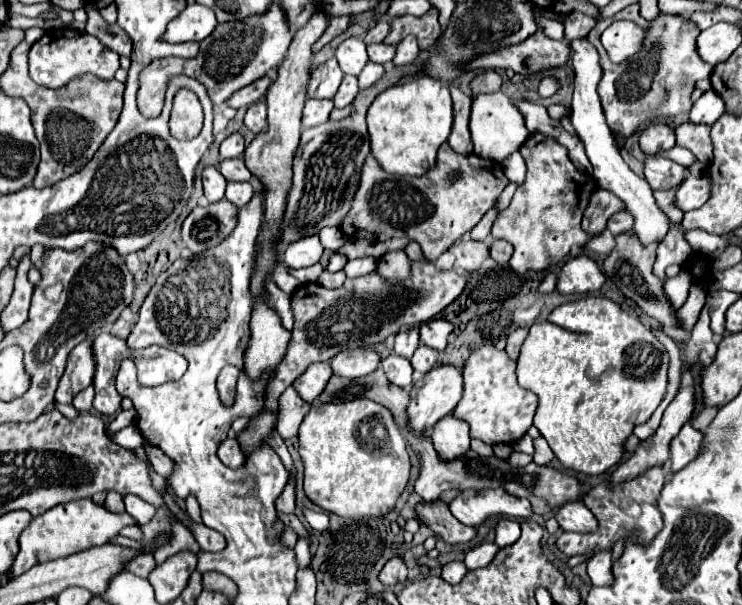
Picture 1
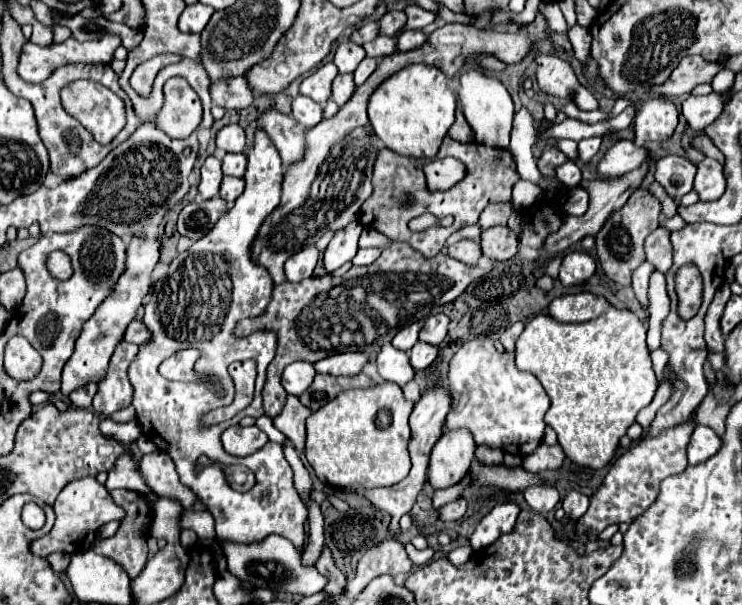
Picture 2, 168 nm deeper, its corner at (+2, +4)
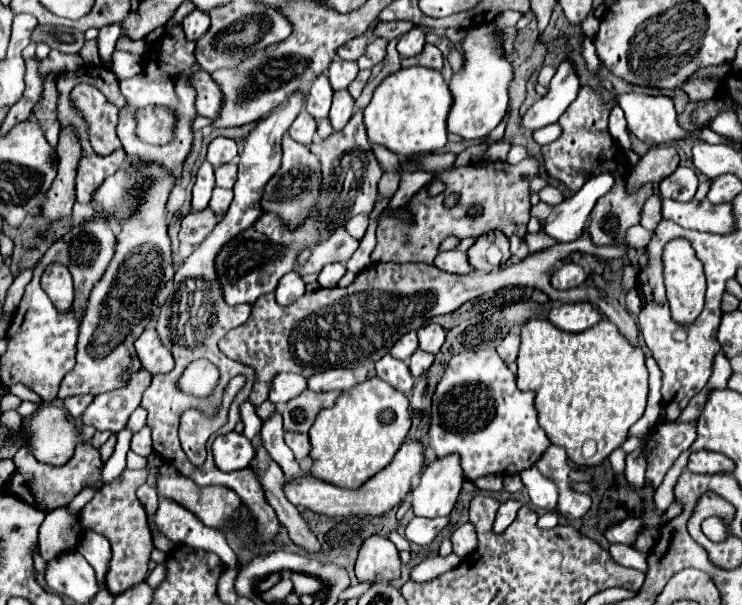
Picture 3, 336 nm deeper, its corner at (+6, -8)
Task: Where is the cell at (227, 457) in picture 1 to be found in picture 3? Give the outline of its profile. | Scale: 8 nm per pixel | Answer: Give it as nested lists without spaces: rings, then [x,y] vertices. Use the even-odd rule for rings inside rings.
[[[237,432],[217,436],[213,442],[215,464],[219,470],[225,470],[225,472],[247,468],[249,460],[253,460],[253,452],[255,452],[253,442]]]

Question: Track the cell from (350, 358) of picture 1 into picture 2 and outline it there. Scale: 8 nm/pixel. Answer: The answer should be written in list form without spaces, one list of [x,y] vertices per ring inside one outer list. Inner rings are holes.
[[[343,352],[327,356],[315,362],[315,370],[319,374],[333,374],[333,376],[355,376],[367,364],[367,356],[363,352]]]

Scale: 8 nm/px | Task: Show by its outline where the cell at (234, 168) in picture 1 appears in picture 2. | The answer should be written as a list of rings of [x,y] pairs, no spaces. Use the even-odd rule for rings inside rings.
[[[225,154],[223,158],[223,174],[241,178],[247,168],[247,156],[245,154]]]

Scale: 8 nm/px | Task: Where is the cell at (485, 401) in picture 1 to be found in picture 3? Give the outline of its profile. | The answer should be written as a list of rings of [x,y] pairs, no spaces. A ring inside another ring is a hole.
[[[465,350],[449,360],[445,374],[435,388],[431,406],[429,446],[439,458],[459,454],[465,480],[473,482],[489,474],[519,474],[531,468],[551,446],[551,442],[545,436],[543,428],[537,424],[533,392],[523,392],[515,386],[515,374],[507,368],[499,354],[495,350]]]

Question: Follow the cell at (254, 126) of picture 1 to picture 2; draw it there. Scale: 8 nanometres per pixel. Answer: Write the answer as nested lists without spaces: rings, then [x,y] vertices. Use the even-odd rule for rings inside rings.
[[[275,108],[263,110],[257,118],[257,124],[261,130],[267,132],[275,148],[279,150],[283,164],[291,164],[291,160],[299,160],[301,152],[305,150],[303,134],[293,134],[295,120],[287,114],[281,114]]]

